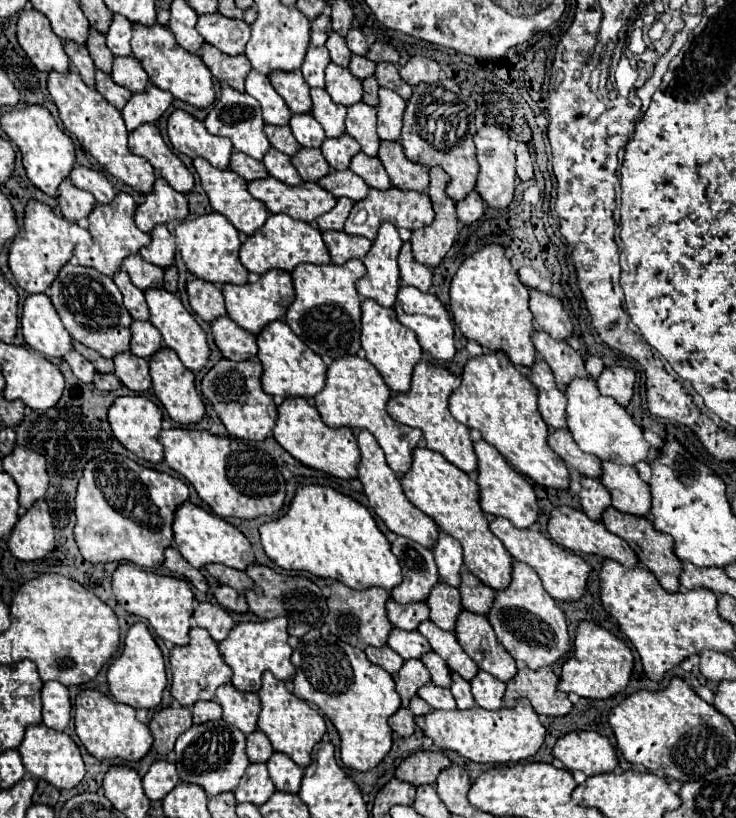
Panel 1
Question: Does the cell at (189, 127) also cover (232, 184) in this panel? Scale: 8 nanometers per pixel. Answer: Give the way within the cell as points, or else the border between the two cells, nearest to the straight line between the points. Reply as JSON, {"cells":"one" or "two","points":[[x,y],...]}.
{"cells":"two","points":[[193,159],[204,158],[205,160],[207,160],[207,162],[209,162],[209,164],[211,164],[211,166],[214,166],[219,170],[230,169]]}

